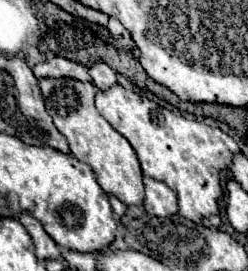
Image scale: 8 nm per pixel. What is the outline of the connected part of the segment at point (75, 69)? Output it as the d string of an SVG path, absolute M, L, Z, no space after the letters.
M50 56L48 60L34 66L32 72L36 78L74 78L80 82L92 82L86 66L60 56Z

